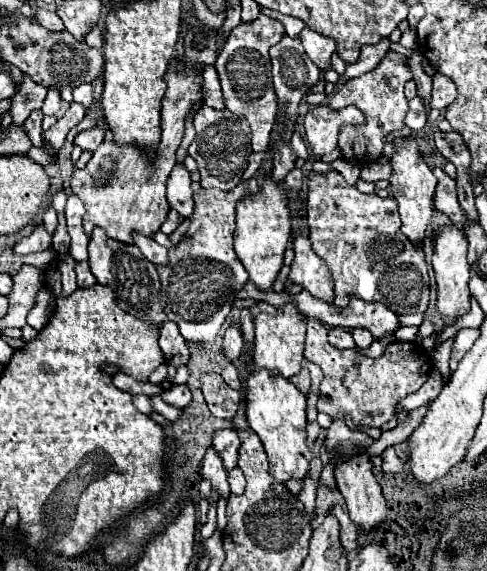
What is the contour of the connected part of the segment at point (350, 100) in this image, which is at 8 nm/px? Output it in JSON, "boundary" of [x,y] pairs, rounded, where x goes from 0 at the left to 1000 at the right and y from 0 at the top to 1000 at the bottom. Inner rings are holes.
{"boundary":[[[801,88],[793,95],[793,102],[784,105],[784,112],[768,126],[710,140],[702,147],[702,154],[678,172],[674,186],[682,193],[698,193],[706,186],[731,186],[743,193],[743,200],[752,207],[752,214],[741,221],[700,224],[694,256],[702,259],[702,277],[710,277],[715,284],[723,284],[731,291],[752,291],[752,287],[764,287],[768,280],[776,280],[776,273],[784,270],[784,259],[789,259],[789,238],[809,231],[809,228],[830,224],[830,203],[838,196],[838,175],[830,168],[830,147],[838,140],[846,140],[846,126],[834,112],[834,98],[821,98],[809,88]]]}

